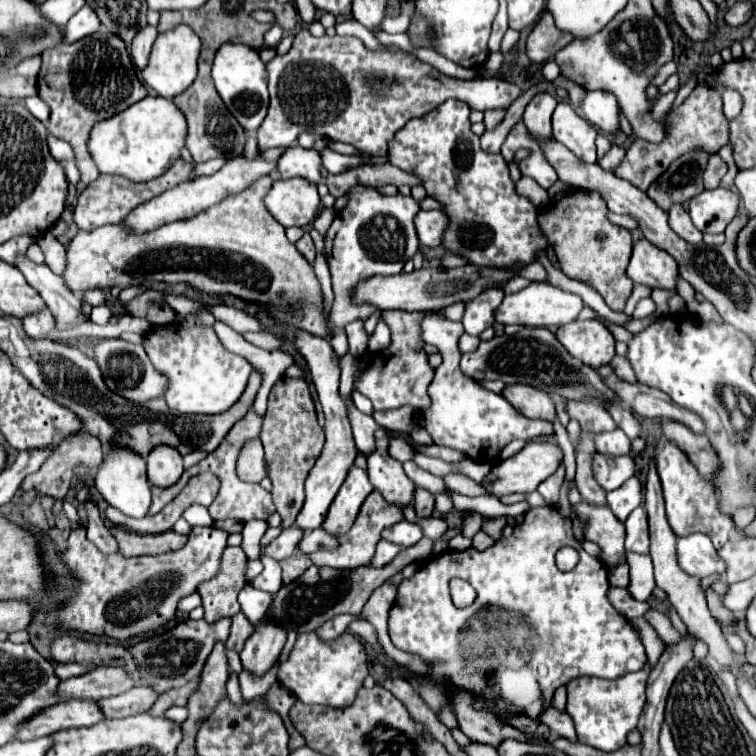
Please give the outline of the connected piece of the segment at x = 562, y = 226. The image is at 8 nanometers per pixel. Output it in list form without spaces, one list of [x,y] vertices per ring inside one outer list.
[[[578,190],[558,204],[554,200],[538,208],[538,226],[554,248],[562,272],[594,286],[612,310],[622,312],[634,286],[626,276],[626,266],[632,254],[632,234],[608,220],[608,208],[602,196],[598,192]]]

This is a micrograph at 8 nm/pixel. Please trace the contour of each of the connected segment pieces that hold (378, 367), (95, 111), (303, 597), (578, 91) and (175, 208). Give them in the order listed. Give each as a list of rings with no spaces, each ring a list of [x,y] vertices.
[[[386,310],[382,312],[382,316],[386,316],[386,324],[390,324],[390,330],[392,330],[392,344],[388,348],[390,354],[376,354],[368,370],[356,382],[356,388],[366,398],[370,398],[374,410],[392,410],[404,404],[410,404],[416,410],[422,410],[430,404],[426,388],[434,378],[434,368],[430,368],[428,364],[428,354],[424,352],[424,342],[418,332],[418,320],[422,320],[424,314]]]
[[[96,32],[74,44],[58,44],[42,52],[42,70],[38,74],[38,94],[50,106],[48,130],[70,142],[76,152],[76,164],[82,174],[80,182],[94,182],[100,172],[88,152],[88,140],[94,124],[112,118],[142,100],[148,92],[140,84],[126,44],[116,34]]]
[[[422,538],[418,544],[404,548],[390,564],[386,564],[382,568],[366,566],[366,568],[358,568],[358,572],[340,574],[340,570],[334,570],[334,568],[310,566],[300,578],[296,578],[292,584],[282,586],[274,594],[274,600],[266,610],[266,618],[276,622],[278,626],[282,626],[286,630],[294,630],[294,632],[302,634],[302,632],[314,632],[316,628],[320,628],[324,622],[332,620],[338,614],[360,616],[364,604],[368,602],[370,594],[378,586],[382,586],[390,576],[400,572],[406,564],[428,560],[434,554],[432,548],[434,548],[434,542],[430,542],[428,538]]]
[[[559,76],[554,82],[555,87],[563,87],[570,96],[570,104],[574,109],[578,109],[582,103],[582,98],[584,98],[585,89],[581,86],[574,84],[573,82],[567,80],[566,78]]]
[[[258,154],[256,158],[238,156],[234,160],[228,160],[212,176],[202,176],[202,178],[194,178],[194,180],[182,182],[176,188],[166,190],[162,196],[156,196],[152,200],[148,200],[146,204],[140,204],[138,208],[134,208],[134,212],[130,212],[130,216],[126,216],[124,222],[128,222],[130,228],[134,228],[134,232],[146,232],[146,230],[160,228],[166,222],[176,222],[176,220],[192,218],[192,216],[200,214],[202,210],[206,210],[206,208],[222,202],[224,198],[250,188],[256,180],[260,180],[260,178],[270,176],[272,172],[276,172],[276,168],[278,168],[278,164],[276,162],[268,162],[262,154]]]

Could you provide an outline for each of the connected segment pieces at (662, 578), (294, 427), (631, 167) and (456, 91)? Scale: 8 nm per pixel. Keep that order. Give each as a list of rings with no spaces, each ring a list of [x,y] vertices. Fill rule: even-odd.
[[[654,464],[650,466],[650,472],[648,472],[648,480],[646,480],[646,502],[644,502],[644,508],[648,512],[648,522],[650,522],[650,556],[652,556],[652,562],[654,562],[654,578],[656,578],[656,586],[662,588],[666,594],[668,594],[668,600],[670,604],[674,606],[674,610],[678,612],[678,616],[682,618],[682,622],[686,624],[688,628],[688,634],[696,640],[702,640],[708,644],[708,654],[720,662],[722,666],[726,668],[734,668],[734,666],[742,666],[744,664],[744,658],[736,652],[730,650],[726,638],[724,638],[724,632],[720,628],[720,624],[710,616],[710,610],[708,610],[708,604],[706,604],[706,590],[700,586],[700,578],[694,578],[694,576],[686,576],[686,572],[682,572],[678,568],[678,562],[676,562],[676,556],[674,556],[674,540],[676,540],[676,534],[672,532],[670,524],[668,524],[668,518],[666,518],[666,512],[664,512],[664,498],[662,498],[662,486],[660,486],[660,478],[656,474],[656,468]]]
[[[284,376],[274,384],[268,396],[268,412],[264,416],[260,440],[266,452],[268,476],[274,486],[272,498],[282,516],[282,528],[290,528],[304,504],[304,480],[324,448],[324,430],[316,422],[314,400],[306,380]]]
[[[698,84],[698,88],[680,106],[674,106],[668,112],[666,126],[668,126],[668,130],[664,134],[664,140],[658,142],[658,144],[652,144],[648,140],[634,140],[634,144],[628,148],[626,156],[622,158],[622,162],[618,164],[614,174],[618,178],[626,178],[630,182],[638,182],[640,190],[648,190],[650,184],[660,174],[664,174],[666,168],[674,160],[678,160],[686,152],[704,150],[704,152],[716,154],[722,146],[728,144],[728,120],[726,120],[726,116],[722,112],[722,98],[710,86]]]
[[[300,30],[288,54],[270,60],[266,70],[270,108],[258,128],[260,150],[292,146],[300,132],[314,132],[328,140],[352,144],[374,156],[388,156],[390,140],[406,126],[406,122],[424,116],[448,98],[462,100],[472,110],[484,112],[508,110],[522,94],[516,84],[494,76],[474,80],[444,76],[396,46],[388,46],[384,52],[372,52],[354,36],[314,38],[308,30]],[[370,72],[386,72],[390,80],[386,80],[384,86],[374,84]]]

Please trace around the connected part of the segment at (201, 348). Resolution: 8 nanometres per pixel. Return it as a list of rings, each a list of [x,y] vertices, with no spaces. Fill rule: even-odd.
[[[156,326],[144,336],[142,346],[154,368],[168,378],[168,390],[164,392],[166,404],[184,414],[226,412],[240,398],[254,370],[246,358],[228,352],[220,344],[212,326]]]

